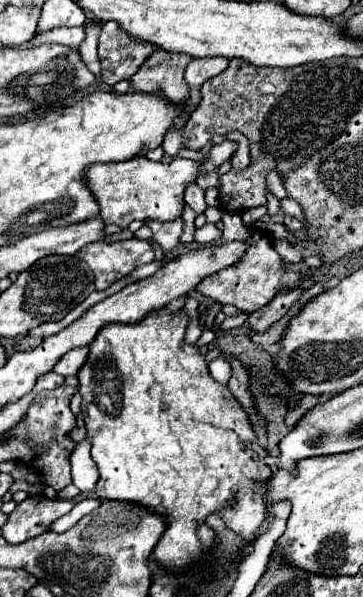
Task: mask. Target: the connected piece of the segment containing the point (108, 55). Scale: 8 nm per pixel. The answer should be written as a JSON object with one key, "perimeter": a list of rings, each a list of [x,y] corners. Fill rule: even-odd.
{"perimeter":[[[116,21],[104,23],[98,39],[102,81],[116,85],[122,79],[130,79],[130,75],[140,69],[140,63],[144,63],[154,49],[156,45],[130,37]]]}

